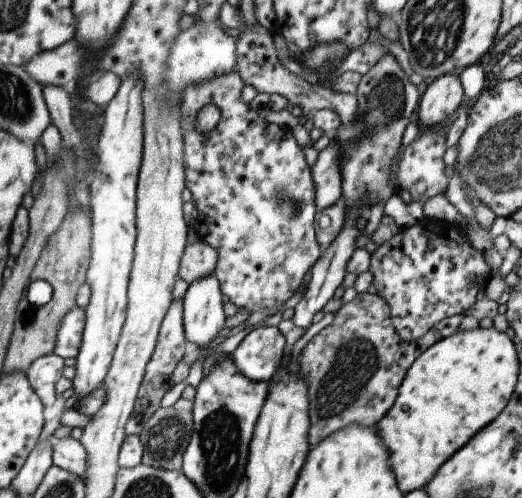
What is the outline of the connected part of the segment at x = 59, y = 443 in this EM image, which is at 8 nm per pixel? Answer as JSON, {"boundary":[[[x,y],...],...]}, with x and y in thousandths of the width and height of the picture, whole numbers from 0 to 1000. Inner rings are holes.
{"boundary":[[[136,878],[100,882],[98,886],[98,926],[102,932],[140,954],[149,954],[155,964],[165,936],[157,894]]]}

